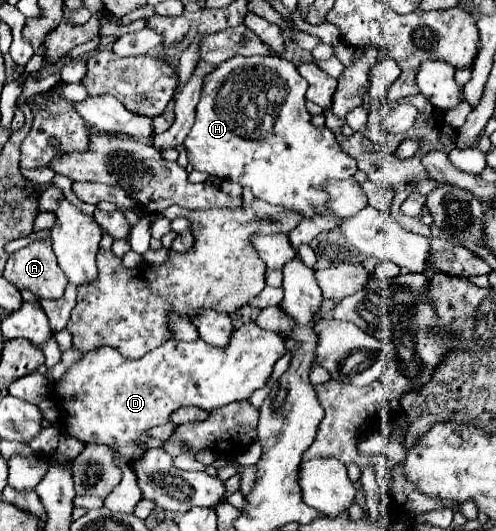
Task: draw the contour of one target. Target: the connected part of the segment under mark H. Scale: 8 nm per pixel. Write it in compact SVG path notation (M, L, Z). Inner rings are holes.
M232 57L218 65L206 75L202 97L196 107L196 121L184 141L194 169L220 179L228 177L242 187L250 187L258 199L294 209L304 217L328 215L322 209L326 203L322 183L328 179L348 179L358 167L354 159L342 153L328 127L314 127L310 123L310 113L304 105L306 89L306 79L296 71L296 65L282 57Z

